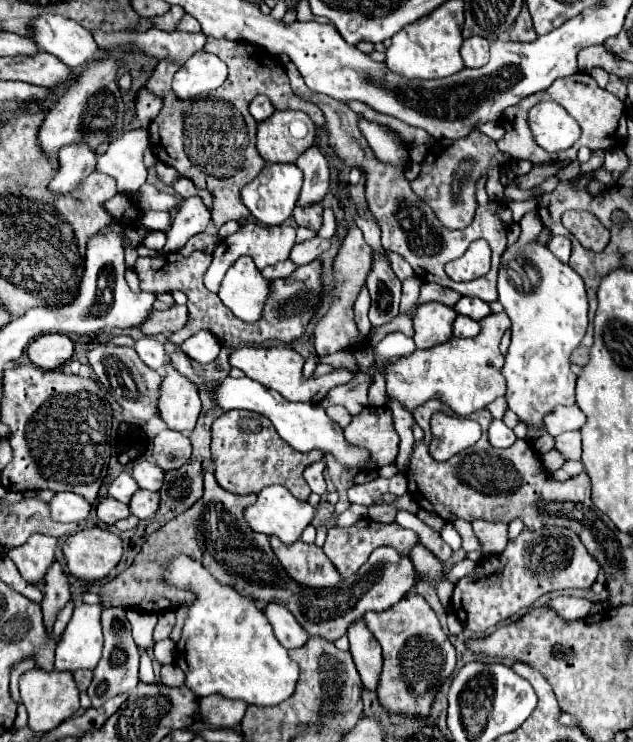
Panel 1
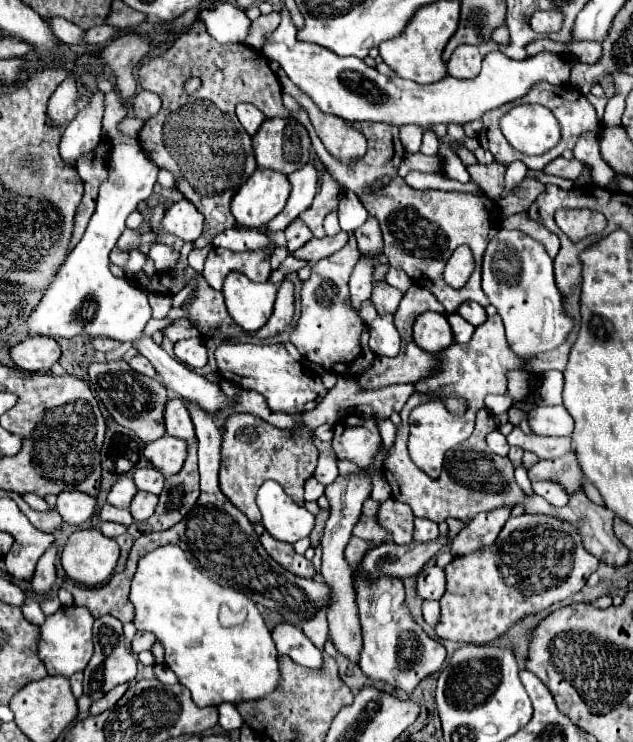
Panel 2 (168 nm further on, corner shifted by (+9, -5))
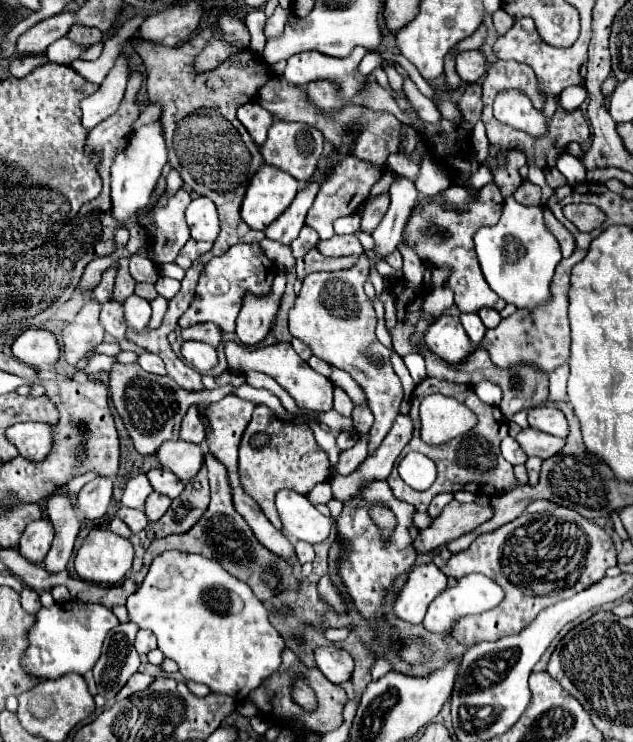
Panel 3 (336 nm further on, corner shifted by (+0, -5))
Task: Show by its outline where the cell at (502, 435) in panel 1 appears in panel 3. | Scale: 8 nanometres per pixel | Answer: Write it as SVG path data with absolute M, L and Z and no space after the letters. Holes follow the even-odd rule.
M509 435L501 441L501 453L503 453L503 457L505 457L511 465L525 463L525 459L527 459L527 455L519 449L519 443L517 443L513 437L509 437Z

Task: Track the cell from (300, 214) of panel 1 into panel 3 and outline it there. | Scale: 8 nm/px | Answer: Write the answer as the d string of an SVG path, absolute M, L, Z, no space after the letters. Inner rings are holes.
M307 225L301 229L301 233L299 233L299 237L291 243L291 249L293 249L293 257L297 259L297 257L303 257L309 249L313 249L315 245L317 245L317 241L319 241L319 235L317 235L317 231L315 229L309 229Z

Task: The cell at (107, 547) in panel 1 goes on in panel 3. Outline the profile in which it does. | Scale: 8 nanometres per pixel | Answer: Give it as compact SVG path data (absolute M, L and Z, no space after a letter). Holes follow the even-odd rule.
M93 529L75 555L75 571L83 581L115 585L133 563L133 545L107 529Z

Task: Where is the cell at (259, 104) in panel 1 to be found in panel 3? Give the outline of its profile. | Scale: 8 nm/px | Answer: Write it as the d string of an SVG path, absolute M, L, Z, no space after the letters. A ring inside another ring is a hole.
M249 101L239 107L237 117L247 127L253 141L257 141L257 145L263 145L267 139L267 129L273 123L273 115L267 109L263 109L261 105L257 105L255 101Z

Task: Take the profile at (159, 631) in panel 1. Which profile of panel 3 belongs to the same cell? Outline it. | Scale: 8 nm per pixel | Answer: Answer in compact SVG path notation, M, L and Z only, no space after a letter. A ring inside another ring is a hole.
M139 629L137 633L137 639L135 639L135 649L137 653L149 653L151 649L157 649L157 639L153 637L153 633L145 631L145 629Z

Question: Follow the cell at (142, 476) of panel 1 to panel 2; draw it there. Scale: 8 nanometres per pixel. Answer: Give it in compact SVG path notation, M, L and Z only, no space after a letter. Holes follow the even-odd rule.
M144 467L144 469L138 469L134 473L136 487L140 491L148 491L148 493L154 493L154 495L162 493L164 481L166 481L166 477L158 469L154 469L154 467Z

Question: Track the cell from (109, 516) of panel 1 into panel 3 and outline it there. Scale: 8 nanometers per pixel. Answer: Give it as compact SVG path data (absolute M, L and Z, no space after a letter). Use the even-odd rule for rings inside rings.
M119 507L117 517L119 517L121 521L125 521L133 533L139 533L139 531L145 529L145 525L149 523L149 519L145 517L143 511L139 511L139 509L129 509L129 507Z

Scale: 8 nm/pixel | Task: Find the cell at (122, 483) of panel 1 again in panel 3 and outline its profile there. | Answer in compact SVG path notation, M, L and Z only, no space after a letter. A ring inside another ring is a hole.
M137 475L137 477L129 479L125 493L123 493L123 499L121 499L121 505L133 507L133 509L143 509L145 499L151 491L153 491L153 487L151 487L149 479L145 475Z

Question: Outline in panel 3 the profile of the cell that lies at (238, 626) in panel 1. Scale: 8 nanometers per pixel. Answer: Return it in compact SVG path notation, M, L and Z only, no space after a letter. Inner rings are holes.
M165 551L157 555L149 567L149 573L143 585L127 597L127 611L133 623L141 629L149 629L155 633L159 641L159 649L165 657L173 659L179 665L179 673L185 679L205 683L211 693L225 693L235 701L243 701L253 689L257 689L267 677L271 677L281 665L281 653L285 649L285 641L279 631L269 623L269 611L265 605L255 597L255 593L243 581L231 577L217 561L205 559L193 553L181 551ZM209 591L229 591L239 595L245 601L241 613L217 613L209 607L207 593Z

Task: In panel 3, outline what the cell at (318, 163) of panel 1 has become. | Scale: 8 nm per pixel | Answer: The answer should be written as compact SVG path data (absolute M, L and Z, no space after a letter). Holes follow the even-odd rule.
M309 181L295 197L295 201L289 205L289 209L277 219L273 221L273 225L269 225L269 229L265 229L265 235L269 239L275 239L279 243L289 245L301 231L301 227L305 225L305 215L311 209L315 197L319 191L319 183L317 181Z

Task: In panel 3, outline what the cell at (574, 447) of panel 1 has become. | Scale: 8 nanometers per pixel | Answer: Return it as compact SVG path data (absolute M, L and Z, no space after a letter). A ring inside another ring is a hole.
M531 427L521 429L515 439L527 455L535 455L541 459L549 459L549 457L561 453L561 449L565 447L565 439L553 437L549 433L543 433L543 431L537 431Z

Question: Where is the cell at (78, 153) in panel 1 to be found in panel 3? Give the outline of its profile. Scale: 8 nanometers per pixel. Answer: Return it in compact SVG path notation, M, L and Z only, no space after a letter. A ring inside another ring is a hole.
M119 57L117 63L115 63L115 67L109 71L109 75L105 77L105 81L101 83L99 91L95 91L93 95L89 95L89 97L85 97L81 101L83 127L87 131L91 131L95 125L99 125L111 113L117 111L117 107L121 105L121 99L125 95L127 77L129 77L127 61L123 57Z

